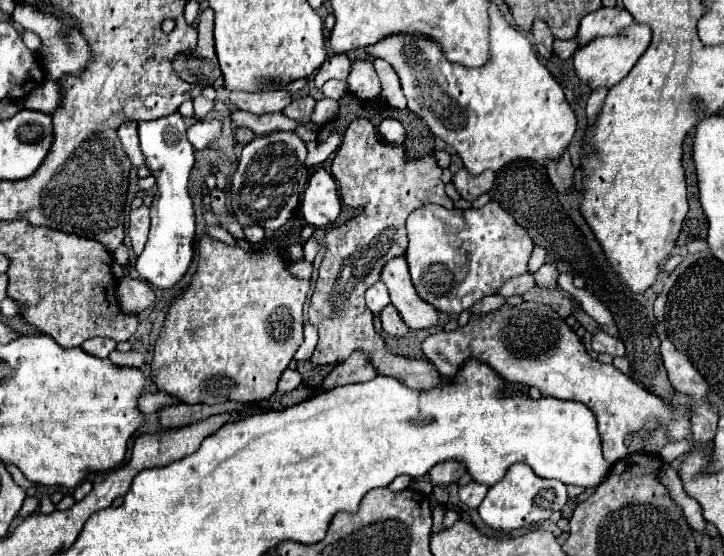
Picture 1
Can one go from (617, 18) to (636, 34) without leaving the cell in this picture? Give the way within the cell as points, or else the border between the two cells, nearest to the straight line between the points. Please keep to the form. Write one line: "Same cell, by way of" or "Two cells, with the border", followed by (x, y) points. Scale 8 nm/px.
Two cells, with the border (578, 48), (591, 44), (591, 41), (594, 41), (597, 37), (619, 34), (634, 22)

